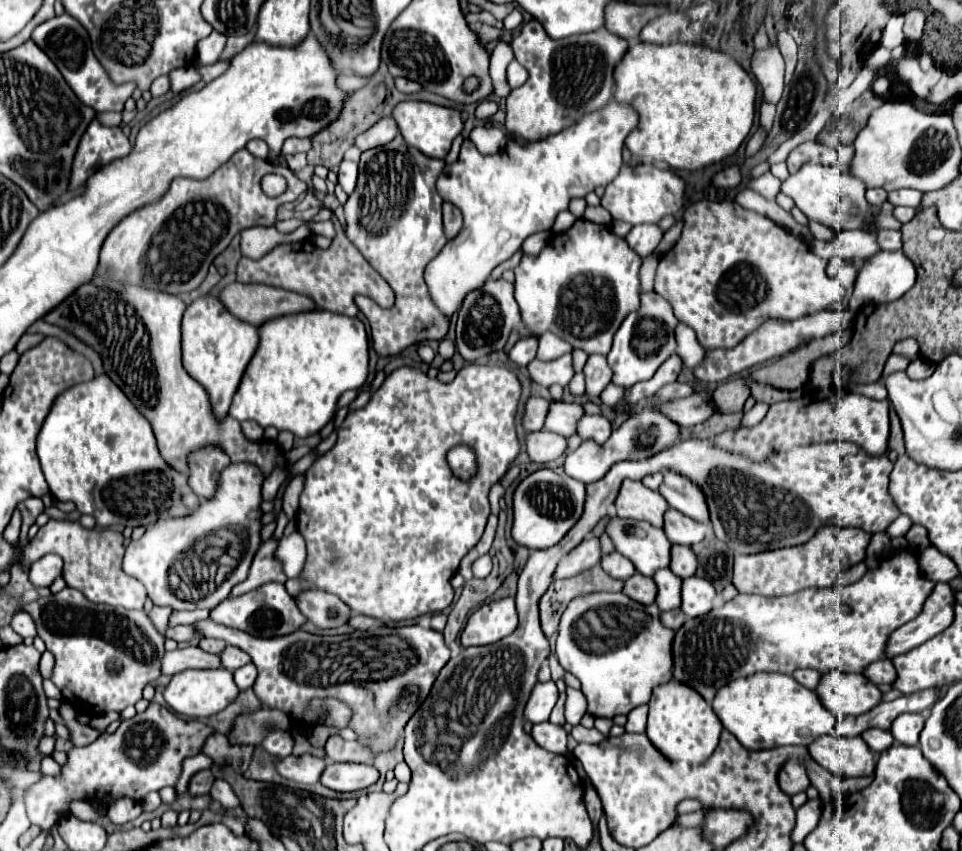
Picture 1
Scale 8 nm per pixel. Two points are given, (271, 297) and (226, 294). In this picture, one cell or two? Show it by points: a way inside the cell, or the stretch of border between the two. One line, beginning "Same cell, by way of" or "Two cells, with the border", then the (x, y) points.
Same cell, by way of (249, 299)

